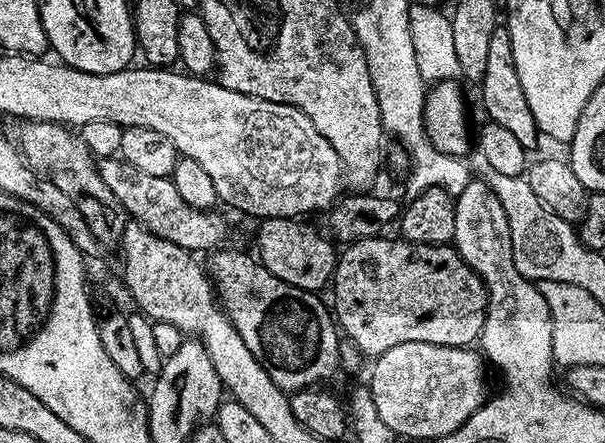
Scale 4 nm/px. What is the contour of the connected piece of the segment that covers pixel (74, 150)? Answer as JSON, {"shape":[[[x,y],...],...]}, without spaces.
{"shape":[[[23,121],[20,126],[17,148],[28,167],[55,184],[61,192],[69,195],[69,199],[73,199],[73,207],[81,211],[85,223],[89,225],[89,231],[93,231],[100,246],[118,246],[123,240],[129,218],[117,195],[105,187],[105,179],[101,179],[97,168],[97,158],[89,151],[82,136],[66,125],[52,121]]]}

